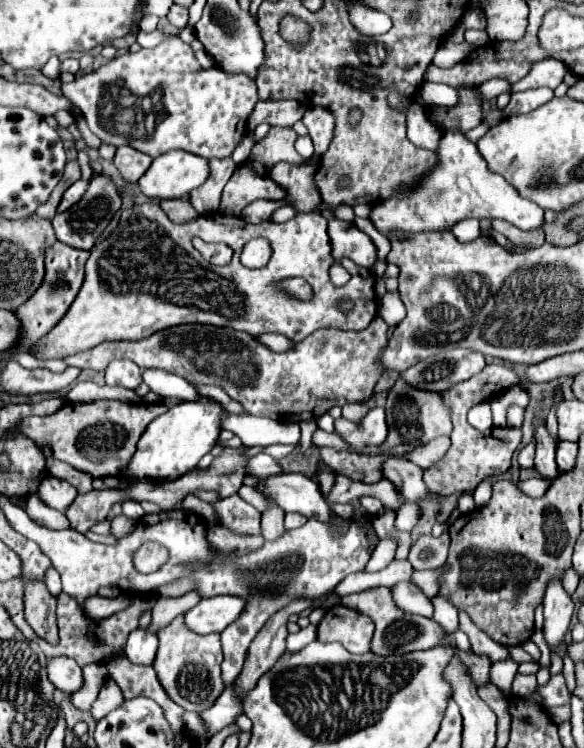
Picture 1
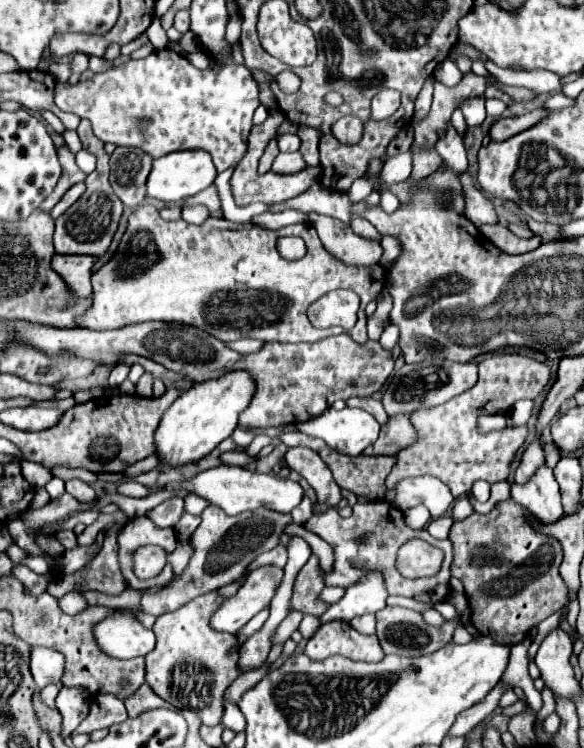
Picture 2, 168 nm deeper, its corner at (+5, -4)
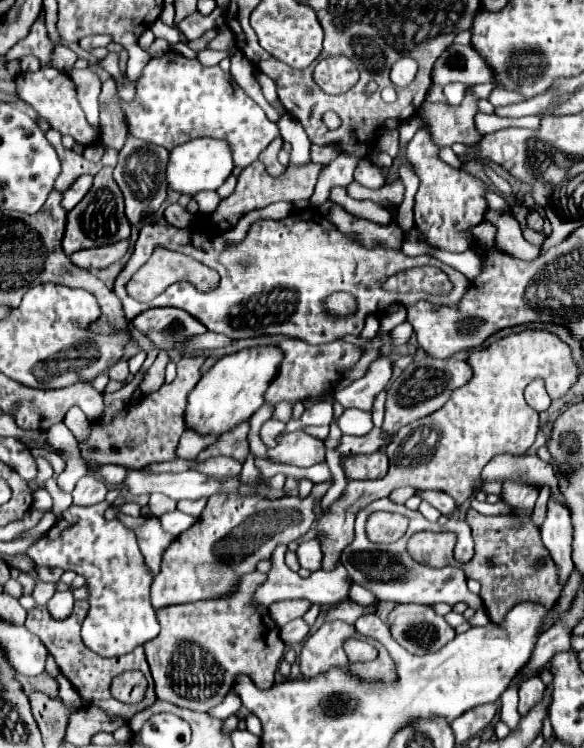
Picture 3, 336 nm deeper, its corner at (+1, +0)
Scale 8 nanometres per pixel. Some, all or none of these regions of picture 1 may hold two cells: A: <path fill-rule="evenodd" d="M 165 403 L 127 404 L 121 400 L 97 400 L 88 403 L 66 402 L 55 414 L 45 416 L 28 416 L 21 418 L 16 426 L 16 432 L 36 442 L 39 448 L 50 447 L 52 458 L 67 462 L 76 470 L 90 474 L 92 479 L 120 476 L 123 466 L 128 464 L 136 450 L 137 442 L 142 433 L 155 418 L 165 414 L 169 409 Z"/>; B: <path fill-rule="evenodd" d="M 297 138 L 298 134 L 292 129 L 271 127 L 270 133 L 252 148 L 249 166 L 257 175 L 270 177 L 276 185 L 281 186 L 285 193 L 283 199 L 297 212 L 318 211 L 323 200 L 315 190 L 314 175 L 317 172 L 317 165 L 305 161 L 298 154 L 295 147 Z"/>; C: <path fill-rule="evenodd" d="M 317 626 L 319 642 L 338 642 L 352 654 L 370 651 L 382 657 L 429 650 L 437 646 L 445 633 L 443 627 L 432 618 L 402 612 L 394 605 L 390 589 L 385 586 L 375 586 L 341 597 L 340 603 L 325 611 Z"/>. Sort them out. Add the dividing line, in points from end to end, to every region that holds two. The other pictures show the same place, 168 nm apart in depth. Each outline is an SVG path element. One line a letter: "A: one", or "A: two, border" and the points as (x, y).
A: one
B: two, border (304, 161), (300, 164), (281, 161), (268, 172), (269, 176)
C: two, border (340, 603), (364, 613), (371, 619), (374, 628), (370, 650)

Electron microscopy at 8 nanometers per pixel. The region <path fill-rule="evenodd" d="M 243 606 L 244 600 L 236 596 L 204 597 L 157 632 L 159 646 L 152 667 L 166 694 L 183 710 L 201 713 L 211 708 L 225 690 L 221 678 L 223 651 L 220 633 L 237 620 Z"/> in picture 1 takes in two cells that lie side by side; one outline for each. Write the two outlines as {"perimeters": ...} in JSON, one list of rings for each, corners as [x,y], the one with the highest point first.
{"perimeters":[[[[212,595],[184,612],[184,625],[196,634],[222,633],[237,620],[244,606],[244,600],[236,596]]],[[[180,615],[160,629],[157,637],[159,646],[152,667],[166,694],[185,711],[201,713],[211,708],[225,690],[221,678],[223,651],[220,633],[196,634],[184,625],[183,615]]]]}

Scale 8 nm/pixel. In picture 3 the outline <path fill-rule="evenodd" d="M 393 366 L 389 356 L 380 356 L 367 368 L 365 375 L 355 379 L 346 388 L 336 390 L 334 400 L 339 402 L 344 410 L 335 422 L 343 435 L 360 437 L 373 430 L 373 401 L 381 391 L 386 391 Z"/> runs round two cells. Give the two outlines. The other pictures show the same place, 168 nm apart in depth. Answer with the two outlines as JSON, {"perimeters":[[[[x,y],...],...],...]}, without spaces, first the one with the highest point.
{"perimeters":[[[[380,356],[367,368],[365,375],[355,379],[346,388],[336,390],[334,393],[335,402],[339,402],[339,405],[344,409],[356,407],[371,411],[376,396],[381,391],[386,391],[386,386],[392,376],[391,368],[393,366],[389,356]]],[[[356,407],[344,409],[335,422],[343,435],[357,437],[369,434],[374,427],[371,411],[361,410]]]]}

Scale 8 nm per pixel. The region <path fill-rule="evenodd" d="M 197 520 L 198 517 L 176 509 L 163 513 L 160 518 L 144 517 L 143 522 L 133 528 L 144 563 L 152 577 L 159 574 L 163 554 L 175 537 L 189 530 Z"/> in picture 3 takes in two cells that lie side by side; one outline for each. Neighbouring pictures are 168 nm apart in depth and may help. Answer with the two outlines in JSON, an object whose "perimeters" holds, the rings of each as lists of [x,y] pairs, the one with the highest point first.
{"perimeters":[[[[176,509],[172,510],[172,512],[163,513],[163,516],[160,516],[159,520],[163,526],[163,530],[172,534],[172,537],[179,537],[185,530],[189,530],[197,522],[198,517]]],[[[144,517],[143,522],[133,528],[138,546],[146,563],[147,570],[152,577],[157,576],[160,571],[162,557],[168,546],[173,543],[175,537],[163,530],[163,526],[157,517]]]]}

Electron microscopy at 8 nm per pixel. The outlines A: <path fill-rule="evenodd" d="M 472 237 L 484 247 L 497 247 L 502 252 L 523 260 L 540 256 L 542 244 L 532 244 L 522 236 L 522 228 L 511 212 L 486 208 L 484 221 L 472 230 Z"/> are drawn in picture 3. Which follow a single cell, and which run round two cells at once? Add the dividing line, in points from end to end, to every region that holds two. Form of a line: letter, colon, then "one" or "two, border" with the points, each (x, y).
A: two, border (484, 221), (490, 222), (495, 227), (494, 246)

